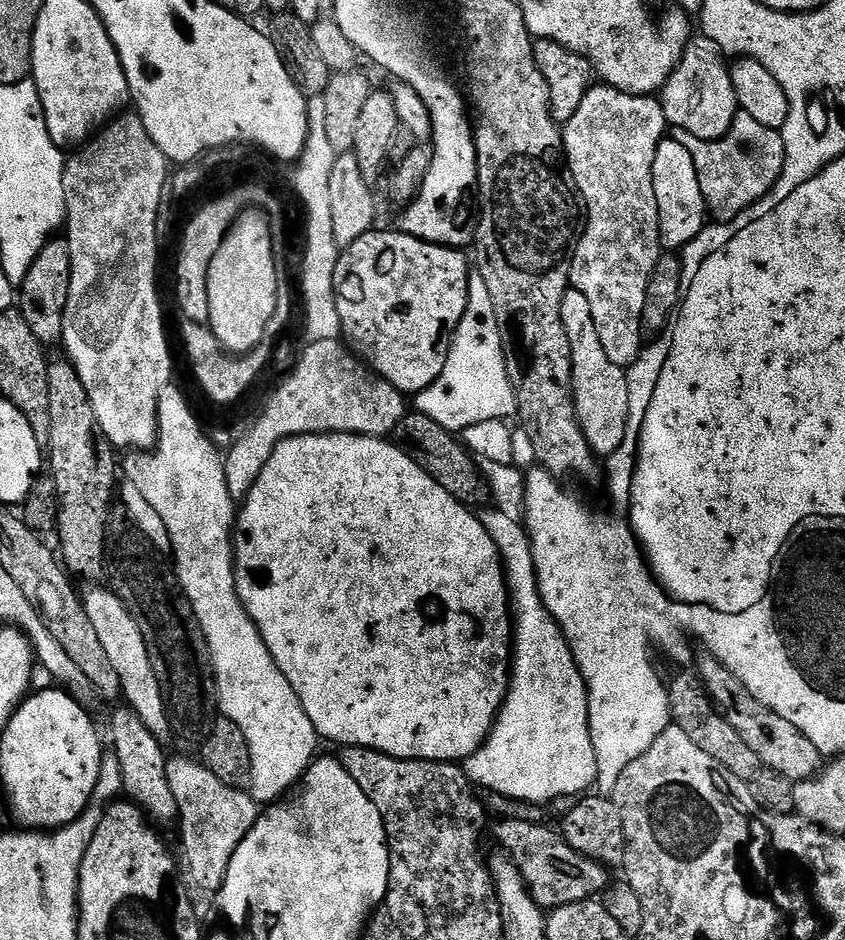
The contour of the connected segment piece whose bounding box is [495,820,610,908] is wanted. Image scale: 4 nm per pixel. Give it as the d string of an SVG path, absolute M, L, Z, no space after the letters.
M502 820L495 825L496 840L503 851L511 856L512 861L520 867L524 881L532 889L537 901L552 900L552 908L561 908L567 904L577 904L583 900L599 897L610 883L609 869L597 860L586 858L564 841L563 835L547 823L514 822Z

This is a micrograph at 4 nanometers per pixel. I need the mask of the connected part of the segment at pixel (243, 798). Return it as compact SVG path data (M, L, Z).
M172 756L166 766L166 778L176 799L180 840L184 843L184 860L192 880L204 892L219 893L234 850L256 824L258 805L245 789L226 786L203 763L184 756Z

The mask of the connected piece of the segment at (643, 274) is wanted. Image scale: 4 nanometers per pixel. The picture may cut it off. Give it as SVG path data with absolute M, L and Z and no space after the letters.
M607 86L589 88L574 118L567 120L562 128L562 156L571 183L578 196L586 198L591 204L591 217L583 225L580 238L576 241L576 252L572 255L570 284L586 294L590 314L594 314L594 322L598 326L598 338L602 338L602 347L610 362L625 370L640 357L640 332L648 287L662 259L658 198L654 198L654 154L658 154L658 146L666 138L667 132L664 131L669 131L669 128L664 108L655 95L632 96Z

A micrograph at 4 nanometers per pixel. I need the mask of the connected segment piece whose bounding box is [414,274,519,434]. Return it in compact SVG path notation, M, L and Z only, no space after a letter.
M469 275L466 310L462 314L450 354L442 374L425 391L415 395L415 409L436 422L448 432L458 434L480 422L509 419L519 411L515 385L508 376L504 357L503 333L497 321L494 302L484 277Z

